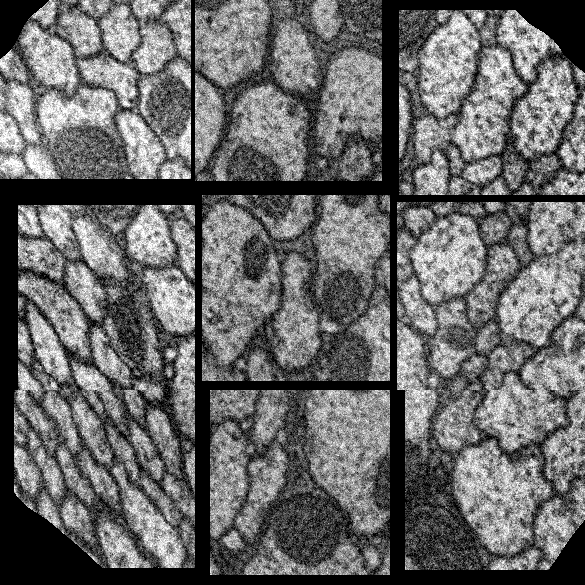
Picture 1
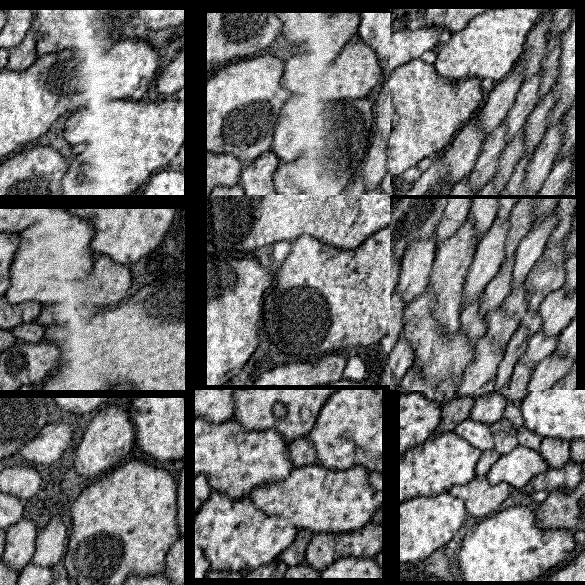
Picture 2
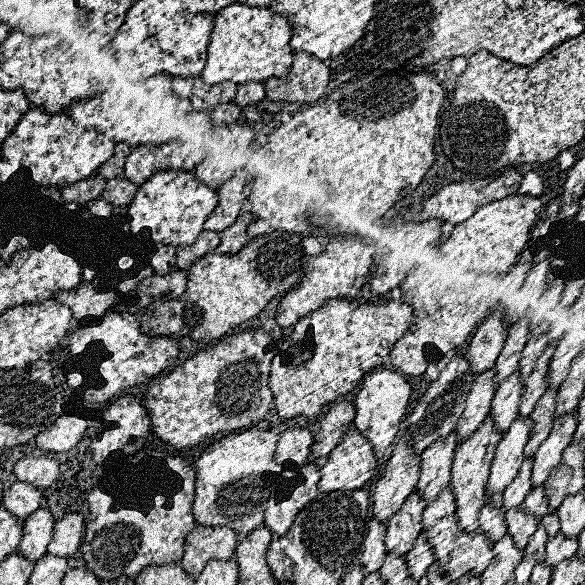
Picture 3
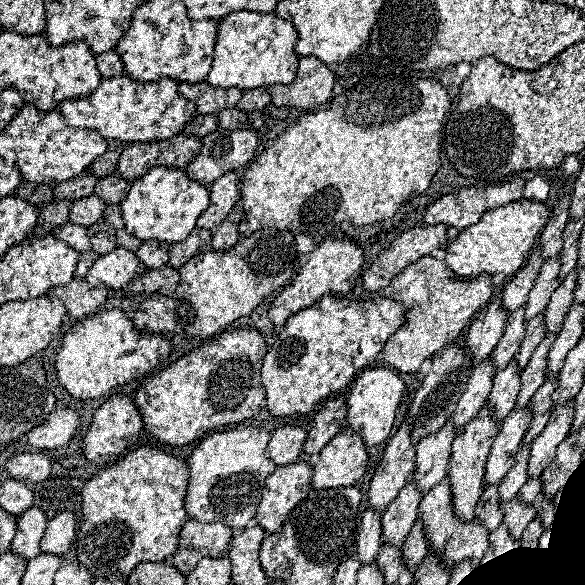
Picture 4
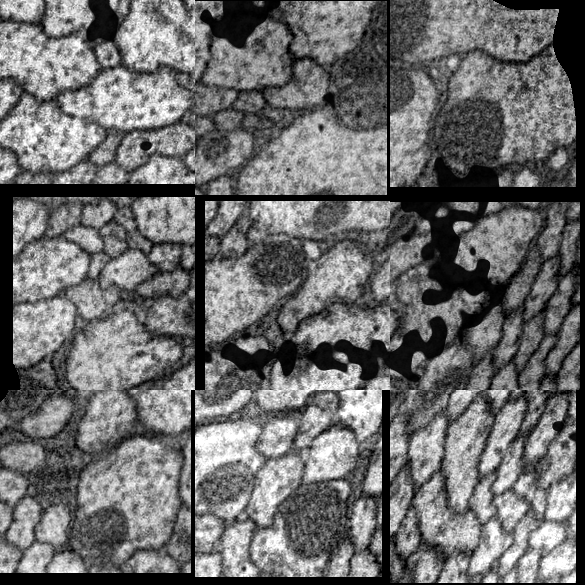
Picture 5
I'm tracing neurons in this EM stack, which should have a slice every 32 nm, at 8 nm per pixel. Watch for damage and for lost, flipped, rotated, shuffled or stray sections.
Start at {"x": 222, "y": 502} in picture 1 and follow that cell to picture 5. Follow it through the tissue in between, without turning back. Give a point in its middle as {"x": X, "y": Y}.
{"x": 496, "y": 249}

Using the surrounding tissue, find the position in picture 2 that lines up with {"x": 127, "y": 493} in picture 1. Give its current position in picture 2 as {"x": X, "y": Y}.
{"x": 564, "y": 99}

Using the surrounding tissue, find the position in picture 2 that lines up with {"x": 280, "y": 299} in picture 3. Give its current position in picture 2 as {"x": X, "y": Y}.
{"x": 68, "y": 118}

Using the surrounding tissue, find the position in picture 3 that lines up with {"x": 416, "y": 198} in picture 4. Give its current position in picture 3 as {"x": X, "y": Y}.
{"x": 409, "y": 194}

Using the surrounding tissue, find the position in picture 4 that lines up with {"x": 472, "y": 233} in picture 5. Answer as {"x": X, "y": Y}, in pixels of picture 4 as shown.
{"x": 477, "y": 227}

